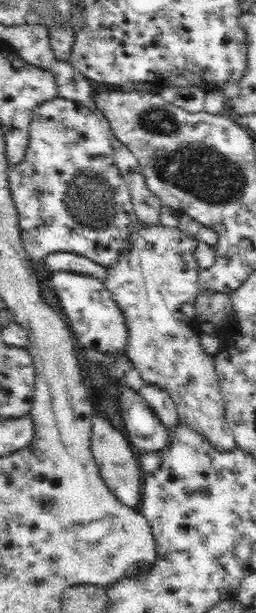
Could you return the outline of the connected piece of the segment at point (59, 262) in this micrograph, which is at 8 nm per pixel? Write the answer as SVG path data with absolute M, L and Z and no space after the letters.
M56 252L46 256L41 266L46 264L52 272L68 271L73 273L84 273L104 280L107 277L107 268L84 256L72 252Z

